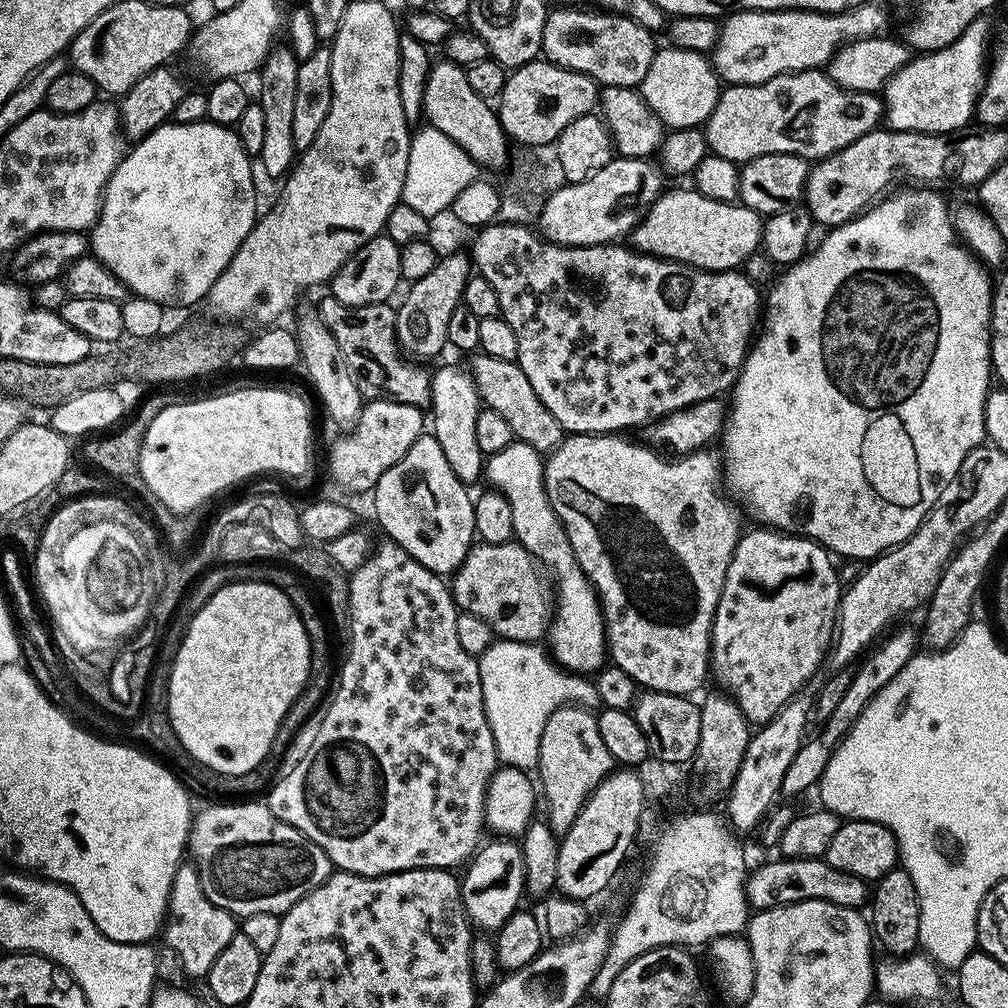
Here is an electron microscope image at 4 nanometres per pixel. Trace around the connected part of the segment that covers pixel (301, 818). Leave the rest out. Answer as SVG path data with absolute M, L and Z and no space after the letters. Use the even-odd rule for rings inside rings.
M391 542L383 543L377 543L371 558L359 570L351 573L348 582L348 618L350 629L352 628L352 645L348 648L344 665L341 668L339 665L338 683L323 709L324 717L323 712L319 717L320 725L312 736L312 748L306 749L304 757L271 785L266 803L268 809L282 822L294 826L294 830L306 834L306 838L322 846L328 859L341 872L352 872L355 876L388 876L391 872L405 872L411 868L456 870L459 864L467 865L481 847L480 835L486 832L484 811L488 784L498 771L494 734L490 730L486 706L482 700L480 661L464 650L458 640L460 612L452 599L449 585L435 572L426 570L426 566L410 558L410 554L402 550L402 546Z

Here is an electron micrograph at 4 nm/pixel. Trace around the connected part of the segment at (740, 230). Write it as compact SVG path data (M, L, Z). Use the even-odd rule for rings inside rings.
M691 187L680 188L677 192L665 191L652 204L644 221L630 233L630 244L637 252L672 260L675 264L688 264L707 272L730 272L739 269L744 261L758 252L764 238L764 220L759 212L750 210L739 202L718 202L706 198Z

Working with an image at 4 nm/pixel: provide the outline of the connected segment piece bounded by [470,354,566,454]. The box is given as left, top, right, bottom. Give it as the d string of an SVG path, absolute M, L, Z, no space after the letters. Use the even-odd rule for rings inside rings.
M483 354L473 355L471 360L472 380L480 391L481 401L487 407L498 410L502 418L506 418L513 437L517 441L525 440L530 447L537 448L538 451L544 452L543 454L555 451L566 435L564 428L558 422L558 418L554 418L550 410L546 410L542 398L534 394L534 386L530 386L530 378L522 374L519 364L515 360L503 360Z

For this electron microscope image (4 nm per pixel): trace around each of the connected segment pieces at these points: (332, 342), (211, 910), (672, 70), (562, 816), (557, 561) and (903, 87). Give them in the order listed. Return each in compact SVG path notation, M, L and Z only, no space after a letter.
M315 307L301 310L300 317L297 318L296 324L294 323L294 331L296 342L300 346L302 368L308 371L308 376L312 379L329 418L340 427L340 430L350 430L358 422L362 407L361 381L357 373L345 358L334 334L328 329Z
M181 863L174 876L172 894L168 899L168 915L166 927L163 929L163 939L168 939L174 955L180 959L180 964L192 976L207 977L210 966L226 950L226 942L234 938L238 931L237 917L232 913L214 906L204 893L200 881L200 873L191 863Z
M660 46L656 49L654 62L650 62L650 70L646 70L646 78L638 91L650 110L658 114L665 129L700 128L710 118L718 102L722 81L705 53Z
M569 706L559 708L550 716L550 722L546 722L546 730L542 732L542 746L540 747L540 762L538 773L540 772L540 784L542 796L548 799L548 816L546 822L553 832L563 834L574 826L588 799L592 797L592 792L602 781L614 771L614 761L610 750L606 748L606 742L602 740L602 730L597 713L591 708L578 708Z
M499 452L491 456L486 464L486 476L487 479L490 478L496 483L493 485L497 489L506 489L507 498L512 503L512 509L514 510L515 539L531 556L536 557L537 561L549 573L552 571L556 575L556 580L554 579L554 619L550 629L550 641L552 640L551 655L561 668L567 668L570 672L577 674L599 673L606 664L606 621L604 609L596 595L596 590L593 588L591 580L588 579L588 575L580 568L580 563L576 561L576 555L572 553L572 547L568 541L564 525L556 517L556 512L553 508L547 506L539 508L536 504L528 504L528 500L532 500L536 496L537 481L535 484L534 481L527 480L524 476L512 476L508 480L508 458L510 458L508 452Z
M981 18L970 22L970 26L966 26L966 30L951 46L909 59L902 70L888 79L882 89L882 99L883 119L889 129L926 133L956 132L973 119L976 100L986 75L984 47L987 49L990 44L986 21Z

